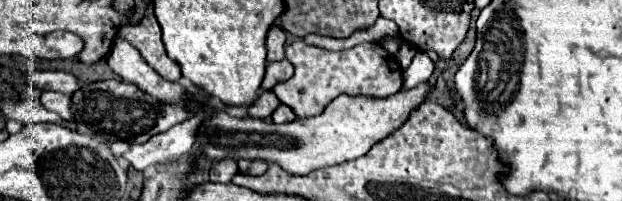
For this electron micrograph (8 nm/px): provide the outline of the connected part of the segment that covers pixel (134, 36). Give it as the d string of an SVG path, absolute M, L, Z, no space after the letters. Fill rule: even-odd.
M146 16L136 26L132 26L132 24L122 26L118 32L118 38L128 40L142 54L146 64L152 66L162 78L166 78L170 82L176 82L180 78L180 68L176 68L178 64L174 64L166 56L160 24L158 24L156 16Z

